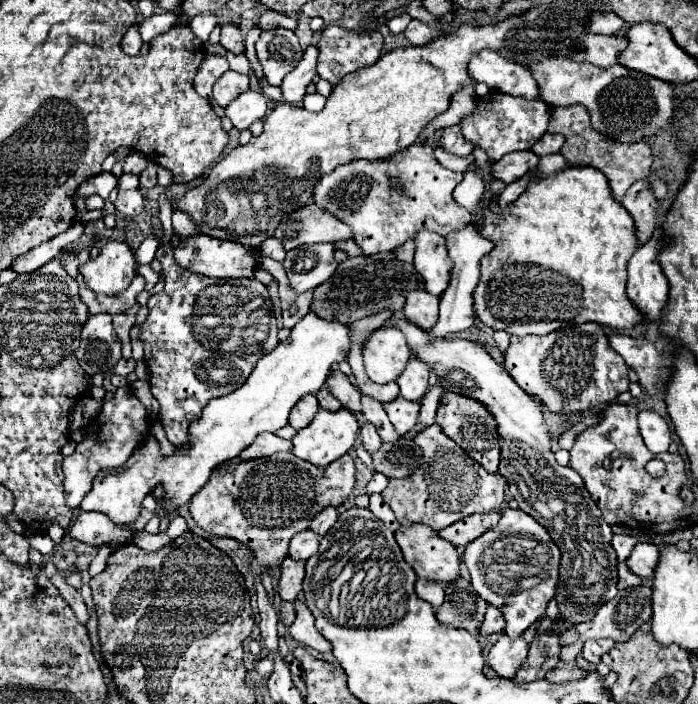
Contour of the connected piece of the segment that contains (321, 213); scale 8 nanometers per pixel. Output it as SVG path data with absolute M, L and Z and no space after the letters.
M308 203L290 213L290 217L276 227L274 235L284 243L286 249L294 249L304 243L348 241L352 239L352 229L330 211L318 207L316 203Z

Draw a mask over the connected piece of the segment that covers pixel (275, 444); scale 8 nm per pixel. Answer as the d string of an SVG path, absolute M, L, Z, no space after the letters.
M260 433L256 435L254 443L240 453L242 459L256 459L256 457L268 457L276 451L292 451L292 443L278 437L276 433Z

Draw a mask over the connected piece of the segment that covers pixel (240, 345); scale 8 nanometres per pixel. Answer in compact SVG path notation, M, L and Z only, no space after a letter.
M170 243L158 247L156 259L162 263L162 275L166 285L148 301L150 313L142 325L144 359L148 365L152 395L160 403L160 423L166 431L166 439L178 447L190 441L188 427L202 417L202 409L206 407L206 403L212 397L222 397L236 391L248 379L250 371L254 369L254 363L278 345L278 325L272 311L272 301L268 297L268 289L260 281L212 279L186 271L184 267L178 267L178 263L174 263Z

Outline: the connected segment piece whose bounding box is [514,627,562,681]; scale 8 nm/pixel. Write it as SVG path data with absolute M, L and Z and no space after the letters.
M554 627L554 631L550 631L550 635L542 635L542 639L536 639L530 645L530 655L514 679L530 681L530 679L544 677L558 663L560 649L562 649L562 645L560 645L560 637L558 637L558 627Z

